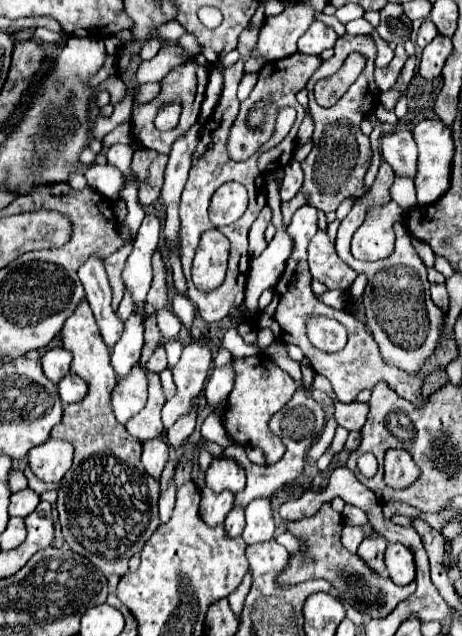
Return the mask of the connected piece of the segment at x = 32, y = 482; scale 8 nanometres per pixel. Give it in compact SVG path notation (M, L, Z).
M28 465L26 466L24 470L24 475L26 476L28 480L28 487L30 487L30 489L32 489L38 495L41 495L42 493L48 490L57 491L60 488L60 484L44 483L41 480L39 480L30 470L30 467Z

